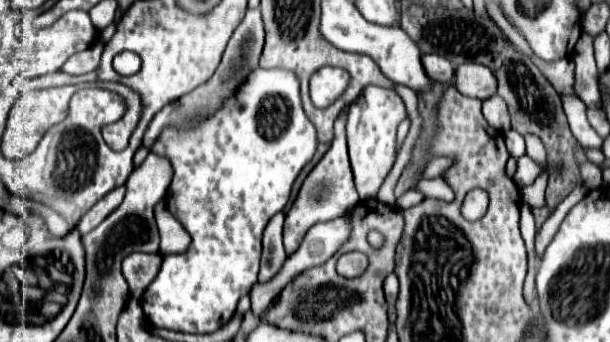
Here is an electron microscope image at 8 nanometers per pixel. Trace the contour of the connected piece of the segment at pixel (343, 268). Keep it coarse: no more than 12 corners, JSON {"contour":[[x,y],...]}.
{"contour":[[362,252],[342,254],[338,274],[358,278],[368,268]]}

